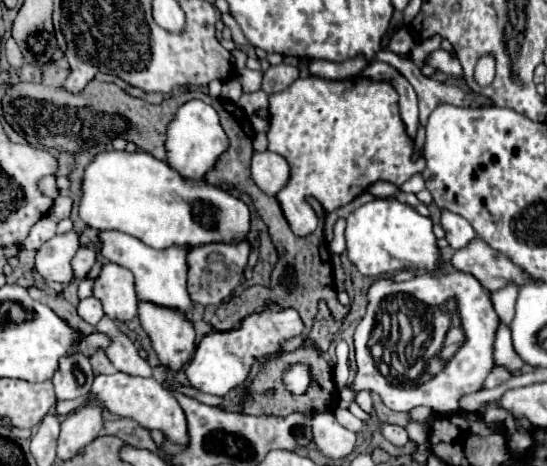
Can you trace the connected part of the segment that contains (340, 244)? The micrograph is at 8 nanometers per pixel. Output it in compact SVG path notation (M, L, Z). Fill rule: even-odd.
M338 219L338 223L334 225L334 239L330 241L330 249L336 255L342 255L346 251L346 237L344 237L344 229L346 229L346 221Z

